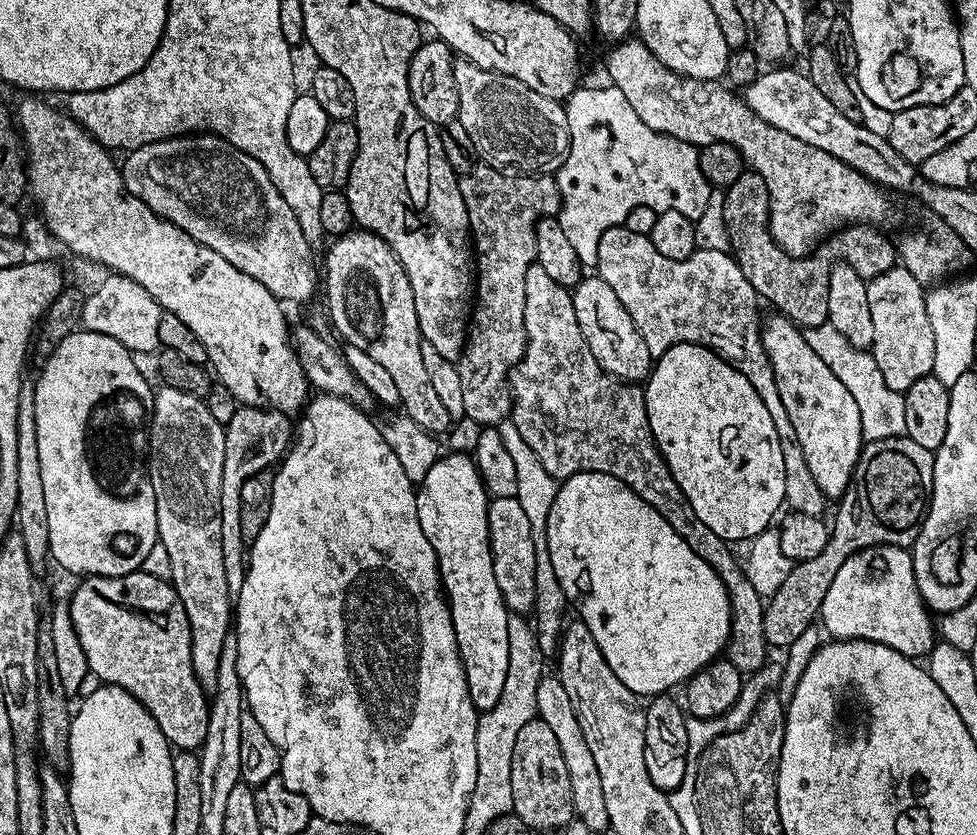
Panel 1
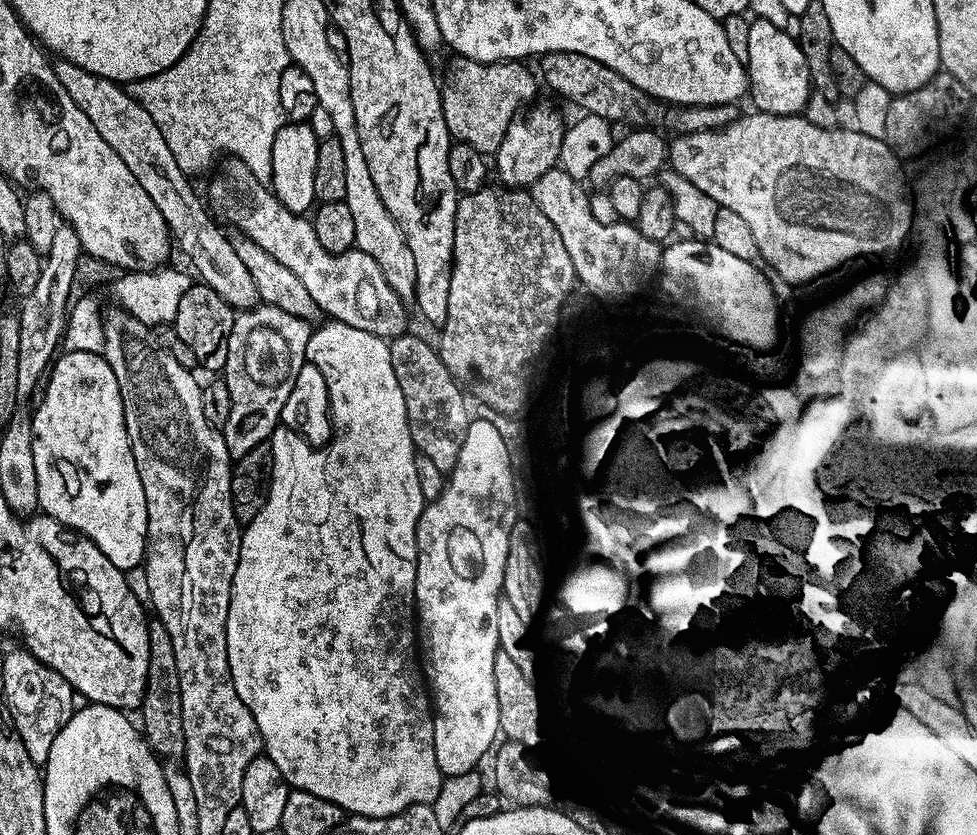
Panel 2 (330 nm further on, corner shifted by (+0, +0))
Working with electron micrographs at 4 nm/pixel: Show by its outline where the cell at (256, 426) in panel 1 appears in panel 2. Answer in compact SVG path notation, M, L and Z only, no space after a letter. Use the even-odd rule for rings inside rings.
M260 302L256 307L241 311L237 315L222 373L222 378L230 390L230 418L226 418L222 429L229 457L239 458L246 455L255 444L265 443L277 431L282 406L286 406L286 398L290 398L290 390L294 386L294 378L298 378L298 370L302 370L306 363L306 342L312 334L309 321L294 314L286 314L286 310L280 310L273 304Z

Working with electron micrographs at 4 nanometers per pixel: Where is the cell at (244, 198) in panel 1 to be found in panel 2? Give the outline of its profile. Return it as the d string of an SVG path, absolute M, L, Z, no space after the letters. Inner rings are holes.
M228 158L225 161L224 169L208 184L207 199L212 199L224 211L225 218L236 227L235 231L239 235L258 242L258 246L262 246L266 254L278 258L282 266L290 266L291 272L302 281L302 286L310 290L310 298L314 298L325 317L342 322L346 326L358 326L358 330L366 330L375 336L395 338L405 335L407 328L404 327L408 324L405 301L400 300L398 294L394 294L382 270L378 270L378 262L374 262L370 254L360 251L355 246L348 252L322 250L322 242L318 242L318 234L314 234L314 226L307 215L286 210L286 206L282 206L282 202L278 202L278 198L272 193L271 187L256 180L241 160Z

